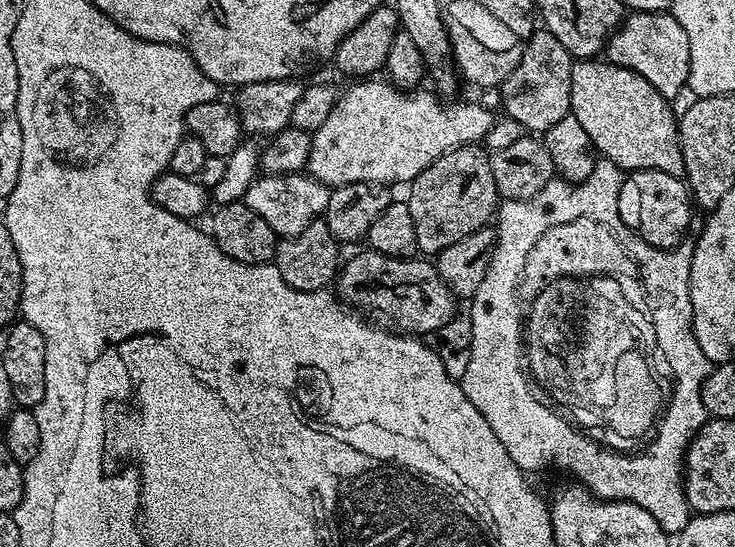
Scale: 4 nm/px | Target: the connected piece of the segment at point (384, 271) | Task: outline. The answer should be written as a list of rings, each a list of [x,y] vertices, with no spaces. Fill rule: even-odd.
[[[363,251],[343,261],[334,281],[335,291],[345,305],[369,317],[381,316],[382,319],[389,320],[384,322],[403,334],[433,332],[438,330],[438,326],[446,326],[446,322],[457,315],[457,297],[452,295],[446,282],[442,282],[431,259],[407,256],[394,258],[381,252]]]

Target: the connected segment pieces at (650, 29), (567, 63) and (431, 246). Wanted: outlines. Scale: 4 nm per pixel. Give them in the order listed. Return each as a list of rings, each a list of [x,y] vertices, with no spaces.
[[[629,11],[607,42],[606,60],[619,67],[636,71],[669,102],[675,101],[675,96],[687,89],[690,74],[690,42],[686,38],[686,30],[678,26],[671,11]]]
[[[547,30],[533,31],[514,70],[499,85],[507,119],[518,122],[528,134],[543,134],[571,113],[571,68],[573,56]]]
[[[476,144],[455,148],[430,162],[430,166],[411,181],[408,190],[406,203],[410,218],[414,218],[414,238],[417,249],[424,254],[435,254],[446,250],[446,246],[454,246],[454,242],[462,242],[466,234],[485,227],[498,208],[492,157]]]

